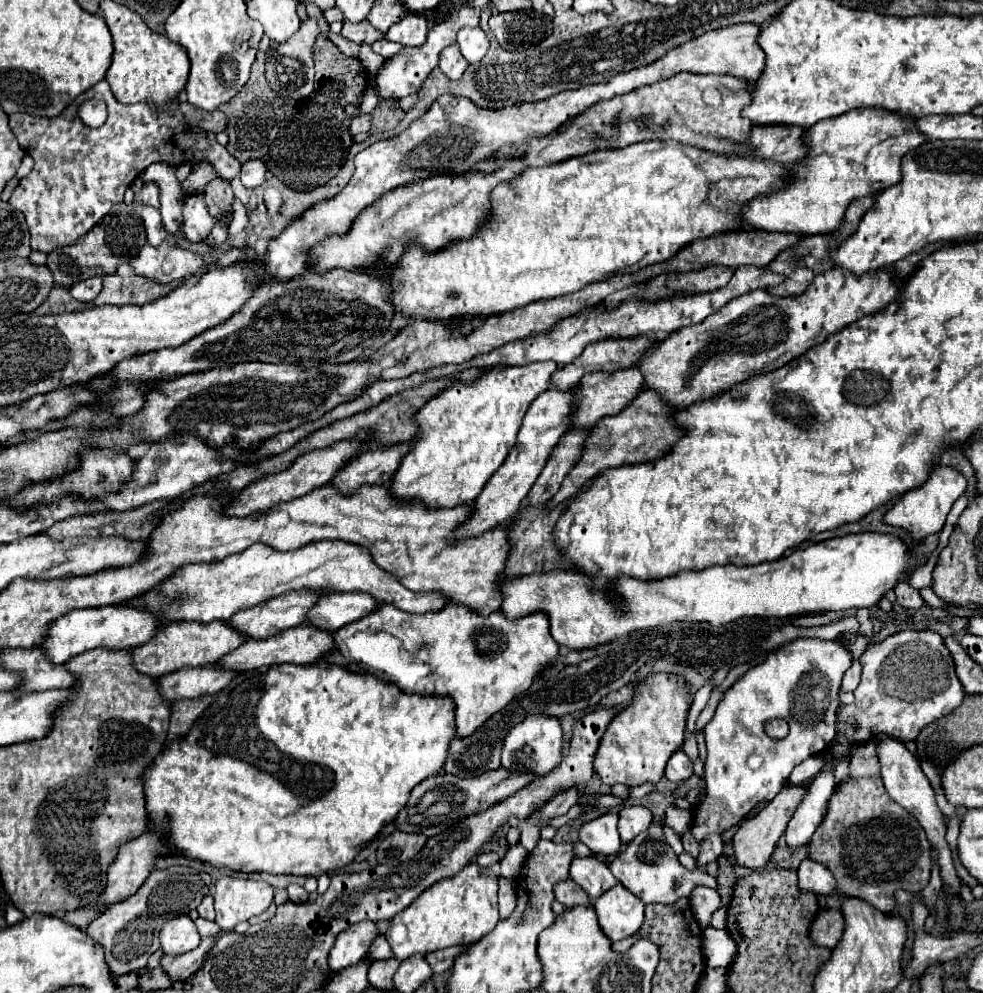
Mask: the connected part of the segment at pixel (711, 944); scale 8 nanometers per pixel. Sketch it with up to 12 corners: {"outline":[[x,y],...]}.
{"outline":[[727,930],[703,932],[703,958],[709,968],[725,968],[735,958]]}

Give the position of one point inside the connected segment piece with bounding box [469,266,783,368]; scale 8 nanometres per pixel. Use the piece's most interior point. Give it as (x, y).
(566, 341)

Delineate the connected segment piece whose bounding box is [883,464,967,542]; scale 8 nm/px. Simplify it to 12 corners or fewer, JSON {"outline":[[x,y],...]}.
{"outline":[[931,466],[925,484],[907,492],[883,522],[913,542],[941,532],[967,480]]}

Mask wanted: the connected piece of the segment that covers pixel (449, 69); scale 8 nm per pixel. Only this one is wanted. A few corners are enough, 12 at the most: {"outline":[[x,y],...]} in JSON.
{"outline":[[453,44],[441,52],[439,68],[451,80],[467,70],[467,60]]}

